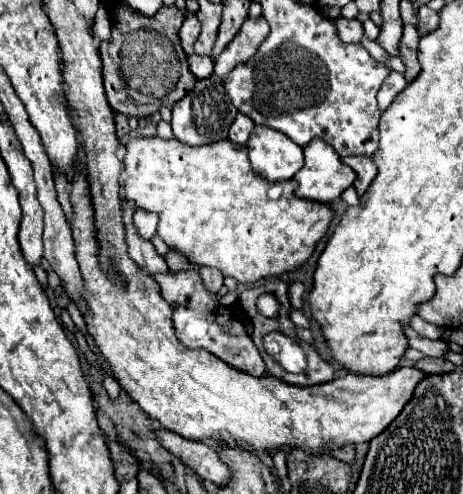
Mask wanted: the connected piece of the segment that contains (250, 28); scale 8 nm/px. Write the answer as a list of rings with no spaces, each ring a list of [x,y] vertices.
[[[248,16],[244,20],[240,32],[234,36],[234,40],[216,58],[214,74],[218,78],[224,78],[236,64],[248,62],[256,54],[258,44],[262,44],[268,34],[270,34],[270,26],[268,26],[268,22],[262,16],[260,18]]]

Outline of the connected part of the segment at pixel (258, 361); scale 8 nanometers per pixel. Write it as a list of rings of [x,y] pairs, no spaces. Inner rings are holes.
[[[190,264],[186,270],[180,272],[168,270],[166,274],[156,274],[152,278],[158,282],[162,298],[172,308],[176,336],[182,340],[186,348],[204,348],[240,372],[246,372],[250,376],[266,376],[264,360],[258,348],[254,346],[252,338],[248,336],[244,324],[236,320],[230,312],[222,312],[222,308],[218,308],[220,302],[216,294],[206,290],[204,282],[200,280],[196,264]]]

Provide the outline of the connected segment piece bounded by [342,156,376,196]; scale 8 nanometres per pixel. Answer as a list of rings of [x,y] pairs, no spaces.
[[[348,156],[342,162],[358,174],[354,188],[356,188],[358,196],[362,196],[366,192],[366,188],[372,184],[372,180],[376,178],[376,164],[372,162],[372,158],[366,158],[366,156]]]

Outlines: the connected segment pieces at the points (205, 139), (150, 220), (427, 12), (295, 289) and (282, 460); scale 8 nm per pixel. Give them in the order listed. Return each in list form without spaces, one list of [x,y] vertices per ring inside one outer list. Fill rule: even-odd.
[[[210,76],[210,78],[198,80],[196,86],[192,88],[192,92],[188,92],[188,96],[184,96],[180,102],[176,102],[176,106],[172,108],[170,124],[172,124],[174,136],[180,142],[184,142],[188,146],[204,146],[204,144],[212,144],[218,140],[226,140],[236,114],[238,114],[238,110],[230,102],[220,80],[216,76]]]
[[[136,208],[136,212],[134,212],[134,224],[136,224],[136,230],[140,232],[140,236],[144,236],[144,238],[152,238],[152,236],[156,234],[158,216],[156,216],[154,212]]]
[[[420,6],[418,8],[418,26],[424,32],[432,32],[438,28],[438,12],[430,10],[428,6]]]
[[[292,282],[290,288],[288,288],[288,298],[290,298],[292,308],[296,308],[296,310],[302,308],[302,304],[304,304],[302,302],[302,294],[304,294],[304,286],[300,282]]]
[[[276,450],[272,454],[274,458],[274,468],[276,468],[276,476],[278,478],[286,478],[286,452],[284,450]]]

